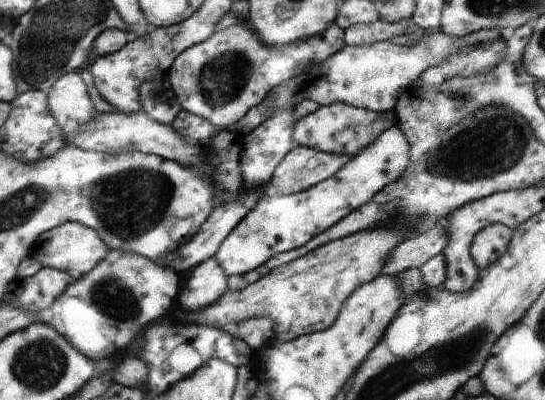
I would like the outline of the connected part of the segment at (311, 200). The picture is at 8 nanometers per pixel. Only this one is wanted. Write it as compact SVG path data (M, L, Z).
M393 124L365 151L352 157L339 169L335 176L320 181L313 188L293 195L265 195L257 205L243 217L223 241L214 257L225 275L245 275L269 257L301 247L315 235L327 231L351 211L366 205L385 185L397 181L409 166L411 151L406 134L401 127Z

